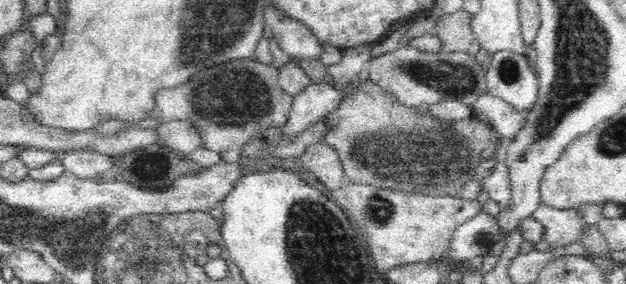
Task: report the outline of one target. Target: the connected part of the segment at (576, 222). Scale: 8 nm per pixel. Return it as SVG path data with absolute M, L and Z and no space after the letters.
M542 202L532 216L544 226L546 234L542 240L554 248L580 243L580 238L590 226L580 217L578 209L556 209Z

